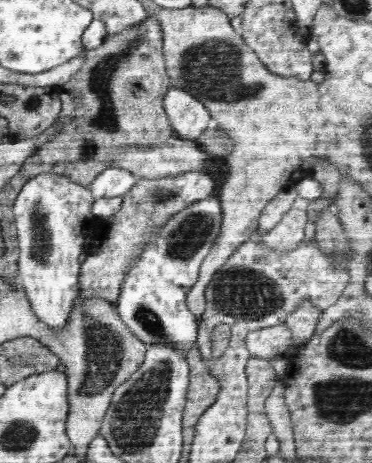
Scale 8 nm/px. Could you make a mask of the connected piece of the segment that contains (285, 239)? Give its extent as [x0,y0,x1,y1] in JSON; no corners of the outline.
[254,196,309,250]

